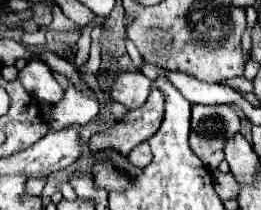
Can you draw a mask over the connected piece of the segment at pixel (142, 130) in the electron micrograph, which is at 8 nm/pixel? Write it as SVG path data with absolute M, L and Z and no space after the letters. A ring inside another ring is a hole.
M151 88L151 94L141 108L129 110L121 120L117 120L107 130L95 132L89 138L89 150L117 150L119 154L127 156L137 144L145 142L159 130L165 110L163 104L163 92L159 88Z

